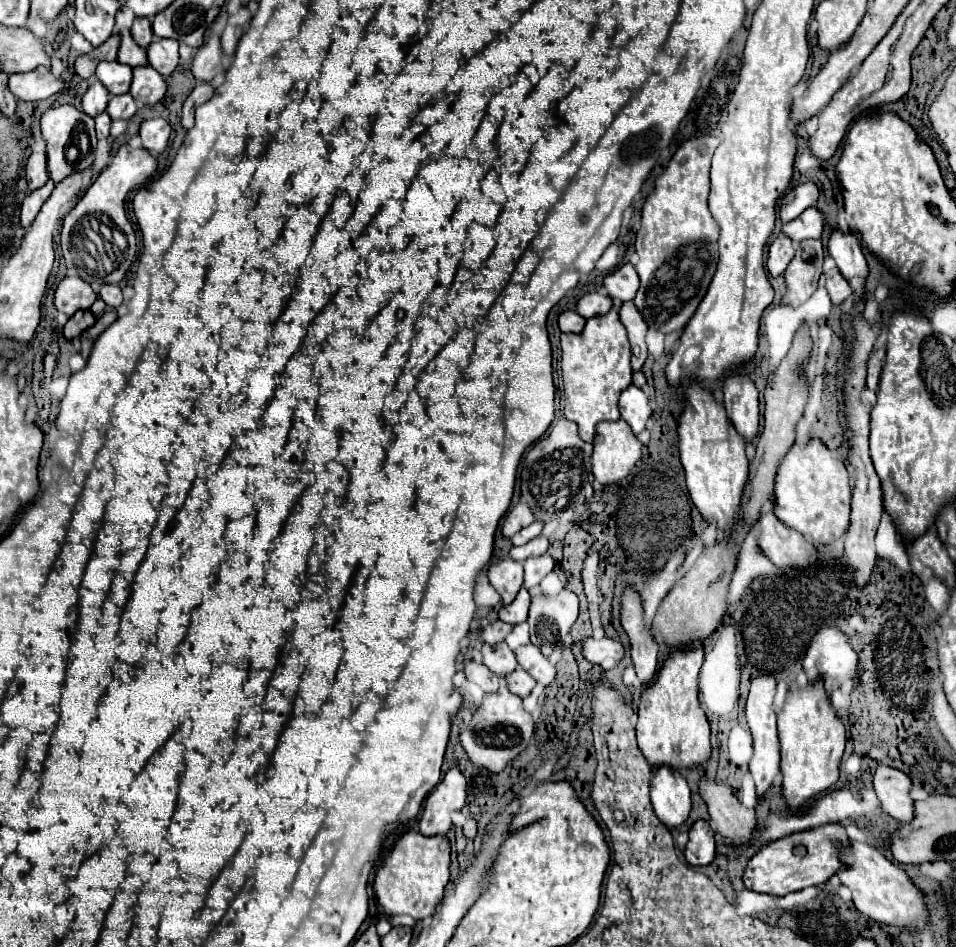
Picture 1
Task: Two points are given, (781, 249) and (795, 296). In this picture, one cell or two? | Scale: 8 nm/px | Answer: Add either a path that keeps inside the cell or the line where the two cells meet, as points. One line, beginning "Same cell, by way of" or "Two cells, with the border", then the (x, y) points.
Two cells, with the border (783, 276), (785, 270), (788, 268), (788, 263), (790, 263), (790, 261), (792, 261), (792, 259), (794, 258), (797, 249), (797, 244)

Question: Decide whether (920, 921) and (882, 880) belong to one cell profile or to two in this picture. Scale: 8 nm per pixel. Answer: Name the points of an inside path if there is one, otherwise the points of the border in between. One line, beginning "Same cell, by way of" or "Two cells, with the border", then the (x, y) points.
Same cell, by way of (896, 904)

